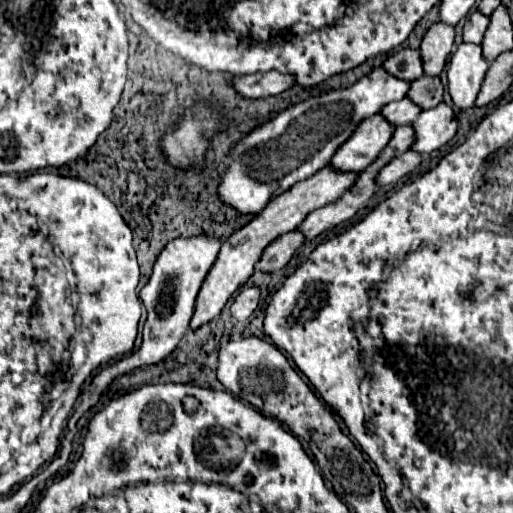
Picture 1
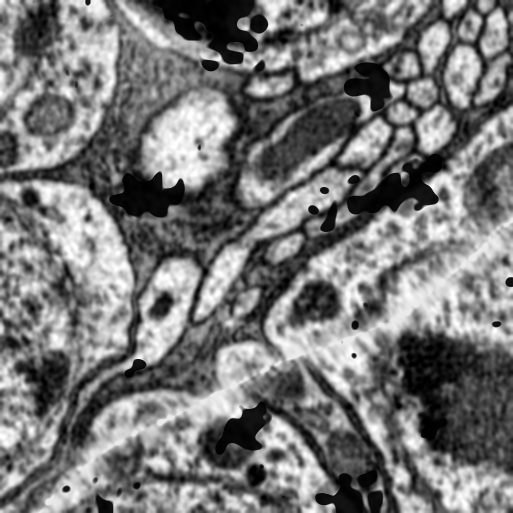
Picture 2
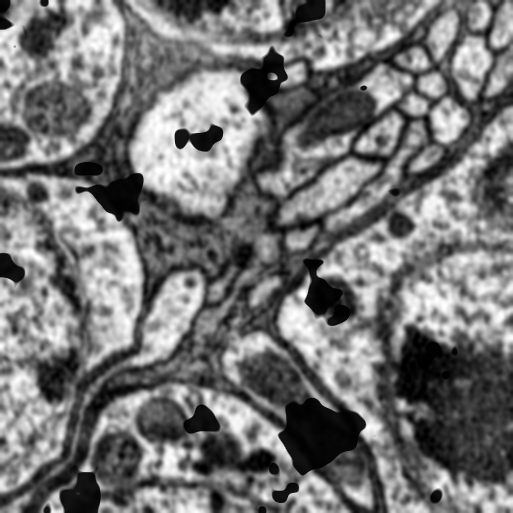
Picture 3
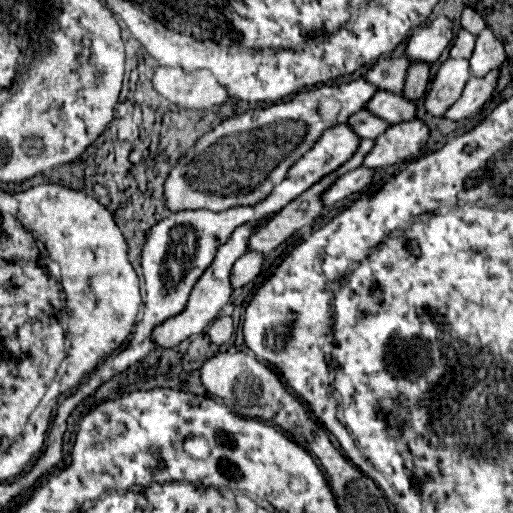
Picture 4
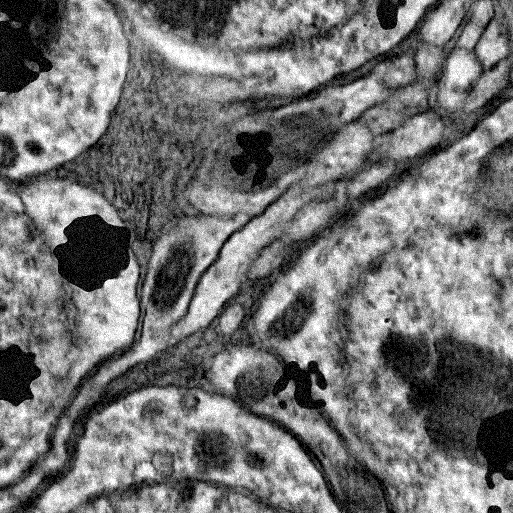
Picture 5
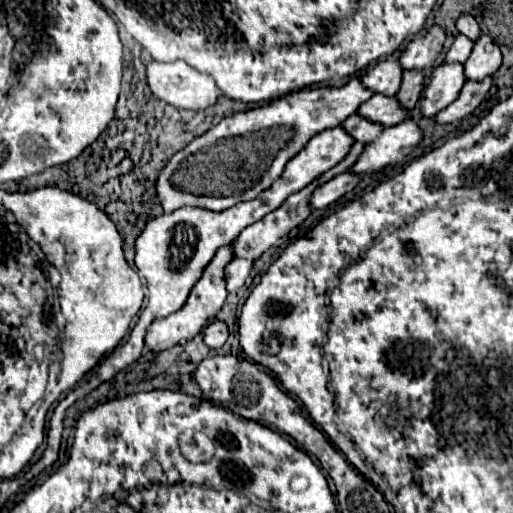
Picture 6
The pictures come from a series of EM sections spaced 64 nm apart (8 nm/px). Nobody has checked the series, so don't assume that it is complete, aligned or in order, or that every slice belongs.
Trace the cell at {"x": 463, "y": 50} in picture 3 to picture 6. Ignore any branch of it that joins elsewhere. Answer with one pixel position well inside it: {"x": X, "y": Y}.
{"x": 445, "y": 87}

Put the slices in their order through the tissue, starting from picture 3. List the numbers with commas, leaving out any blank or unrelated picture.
3, 2, 1, 5, 4, 6

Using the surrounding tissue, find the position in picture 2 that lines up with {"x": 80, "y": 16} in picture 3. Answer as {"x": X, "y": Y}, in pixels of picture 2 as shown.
{"x": 73, "y": 20}

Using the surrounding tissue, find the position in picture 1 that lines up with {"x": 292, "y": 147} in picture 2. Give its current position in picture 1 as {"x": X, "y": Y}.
{"x": 299, "y": 143}

